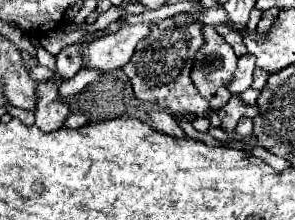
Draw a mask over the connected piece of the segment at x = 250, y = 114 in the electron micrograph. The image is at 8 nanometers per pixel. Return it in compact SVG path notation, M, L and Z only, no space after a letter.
M239 94L231 96L231 100L225 104L225 108L219 110L219 118L221 118L221 128L233 132L239 118L255 118L257 116L257 106L249 106L245 104Z

